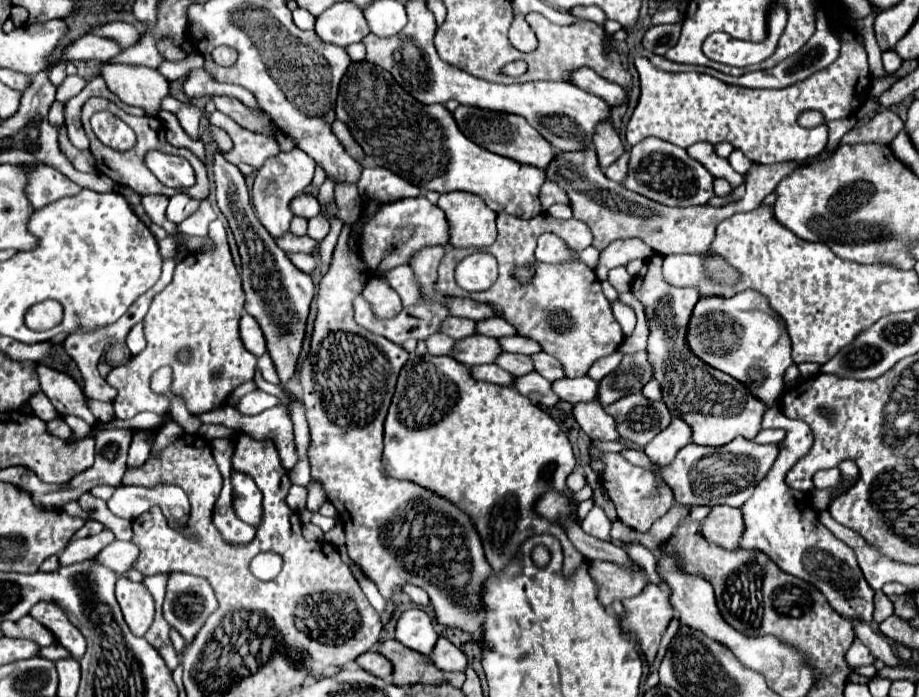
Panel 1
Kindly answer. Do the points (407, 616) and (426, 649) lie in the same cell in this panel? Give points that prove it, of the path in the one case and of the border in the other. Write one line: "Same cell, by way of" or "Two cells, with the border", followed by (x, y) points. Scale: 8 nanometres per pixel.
Same cell, by way of (425, 636)

